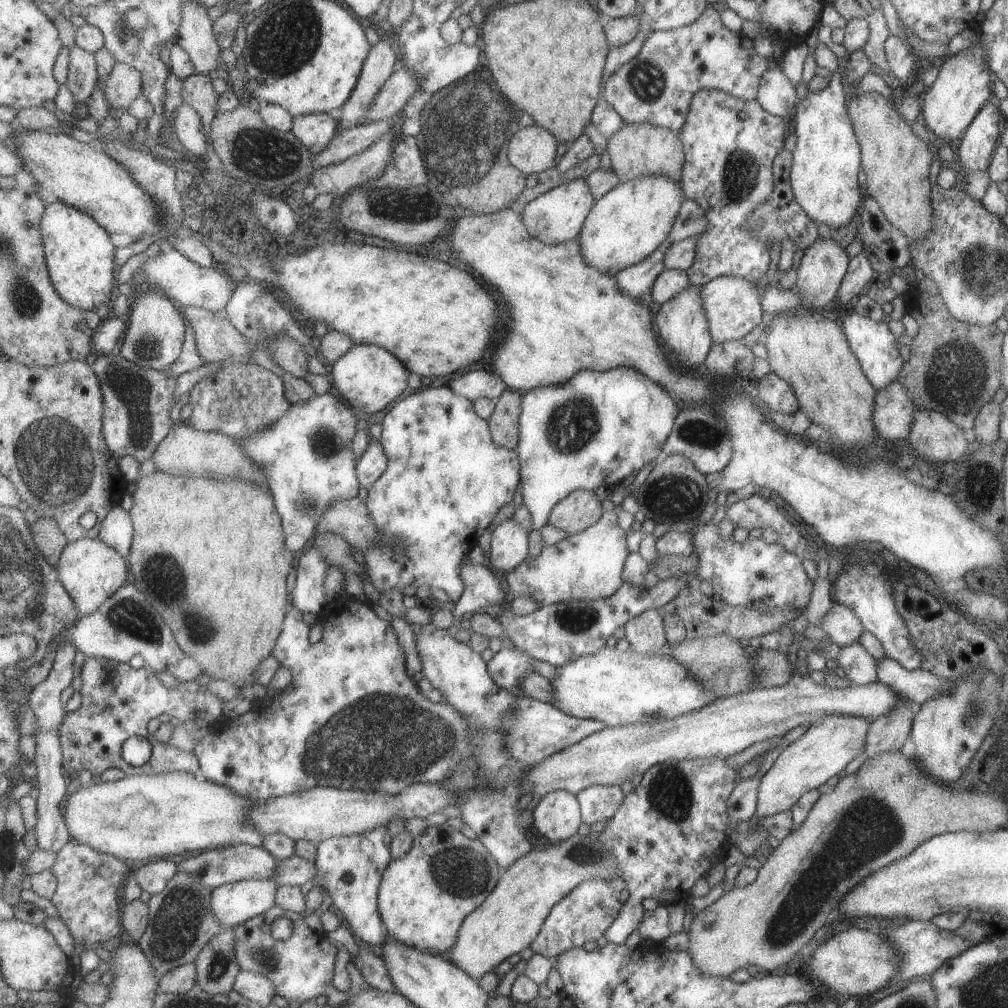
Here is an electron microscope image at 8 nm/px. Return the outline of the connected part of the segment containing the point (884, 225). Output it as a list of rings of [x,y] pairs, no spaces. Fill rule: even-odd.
[[[868,198],[862,204],[860,219],[860,236],[863,241],[863,251],[878,278],[889,275],[895,269],[904,270],[911,262],[909,250],[910,240],[900,230],[897,230],[887,219],[876,200]]]

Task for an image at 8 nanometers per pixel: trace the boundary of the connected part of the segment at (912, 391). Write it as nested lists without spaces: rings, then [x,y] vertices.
[[[928,276],[913,281],[904,294],[907,313],[918,323],[918,334],[913,338],[911,357],[902,366],[898,381],[908,390],[910,401],[915,409],[934,410],[944,414],[962,430],[974,429],[978,412],[992,401],[992,397],[1001,388],[1002,346],[1005,334],[992,325],[970,325],[955,320],[948,311],[939,293],[939,287]]]

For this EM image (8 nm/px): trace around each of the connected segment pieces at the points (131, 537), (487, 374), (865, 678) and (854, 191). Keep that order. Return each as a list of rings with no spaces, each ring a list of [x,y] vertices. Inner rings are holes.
[[[116,506],[104,522],[101,538],[108,545],[116,548],[124,557],[133,554],[135,540],[135,523],[131,512],[126,512],[122,506]]]
[[[472,370],[468,374],[458,378],[451,384],[452,388],[466,396],[468,400],[476,402],[483,397],[489,397],[499,401],[510,389],[506,380],[494,370]]]
[[[858,642],[840,648],[840,656],[835,661],[854,685],[867,685],[878,680],[878,662]]]
[[[836,72],[827,88],[818,90],[818,92],[809,91],[808,96],[796,104],[792,115],[794,116],[792,122],[794,135],[798,141],[796,149],[793,151],[791,168],[791,186],[795,200],[811,219],[812,224],[823,223],[837,234],[840,228],[849,224],[850,220],[857,215],[861,201],[860,184],[858,183],[858,174],[862,169],[861,147],[849,116],[845,74]]]

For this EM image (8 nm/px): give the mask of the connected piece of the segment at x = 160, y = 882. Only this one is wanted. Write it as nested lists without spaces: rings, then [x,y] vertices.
[[[162,859],[141,868],[137,878],[143,890],[154,896],[161,894],[168,887],[170,880],[179,873],[180,865],[177,859],[173,862]]]

